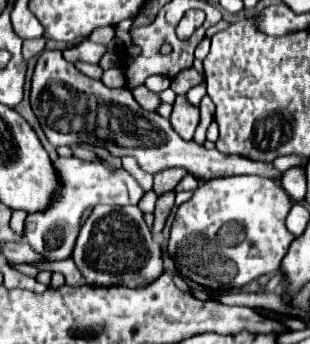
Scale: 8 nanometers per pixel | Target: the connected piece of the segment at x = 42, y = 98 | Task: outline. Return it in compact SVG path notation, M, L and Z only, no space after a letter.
M43 51L39 55L31 79L29 99L33 113L37 115L41 129L53 147L93 143L105 147L115 157L135 157L139 167L147 173L157 173L167 167L185 167L199 181L227 175L261 175L269 179L281 179L281 173L271 163L223 155L217 149L209 151L195 141L181 139L173 131L169 119L139 107L127 87L109 89L101 81L83 75L73 63L63 59L61 51Z

